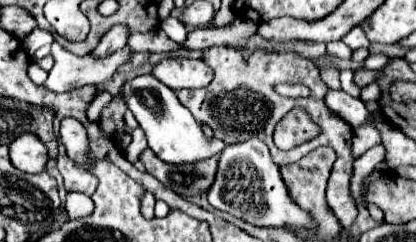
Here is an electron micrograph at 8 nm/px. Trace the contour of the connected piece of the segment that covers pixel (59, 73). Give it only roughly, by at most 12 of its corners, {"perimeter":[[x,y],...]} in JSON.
{"perimeter":[[59,43],[43,87],[65,93],[105,83],[127,63],[131,49],[109,57],[73,55]]}

